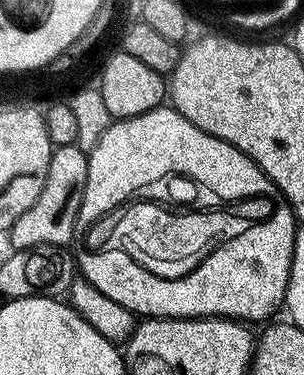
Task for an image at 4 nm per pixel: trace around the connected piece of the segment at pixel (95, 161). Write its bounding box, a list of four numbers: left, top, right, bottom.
[77,105,272,225]

